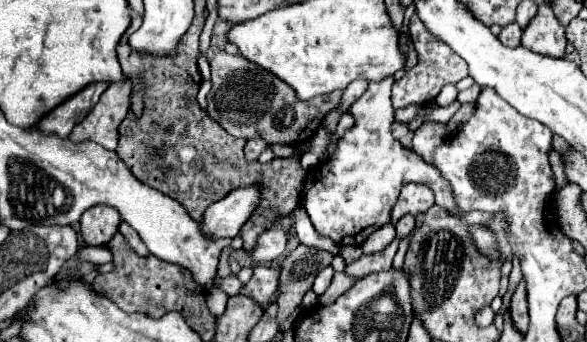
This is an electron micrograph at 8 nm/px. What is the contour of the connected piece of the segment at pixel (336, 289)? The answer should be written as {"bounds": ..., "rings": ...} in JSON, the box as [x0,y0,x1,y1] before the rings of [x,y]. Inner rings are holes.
{"bounds":[318,272,354,304],"rings":[[[336,272],[332,278],[332,284],[328,286],[328,290],[318,298],[318,304],[330,304],[334,302],[334,298],[338,298],[340,294],[344,294],[346,290],[350,290],[354,286],[354,278],[350,278],[346,272]]]}

